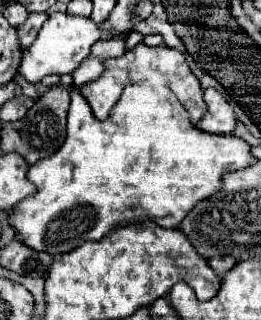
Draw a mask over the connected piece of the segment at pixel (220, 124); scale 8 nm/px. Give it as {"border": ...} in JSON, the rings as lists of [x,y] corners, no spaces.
{"border":[[[206,89],[204,101],[208,105],[208,113],[200,119],[198,127],[208,133],[230,135],[238,123],[230,101],[218,89]]]}

